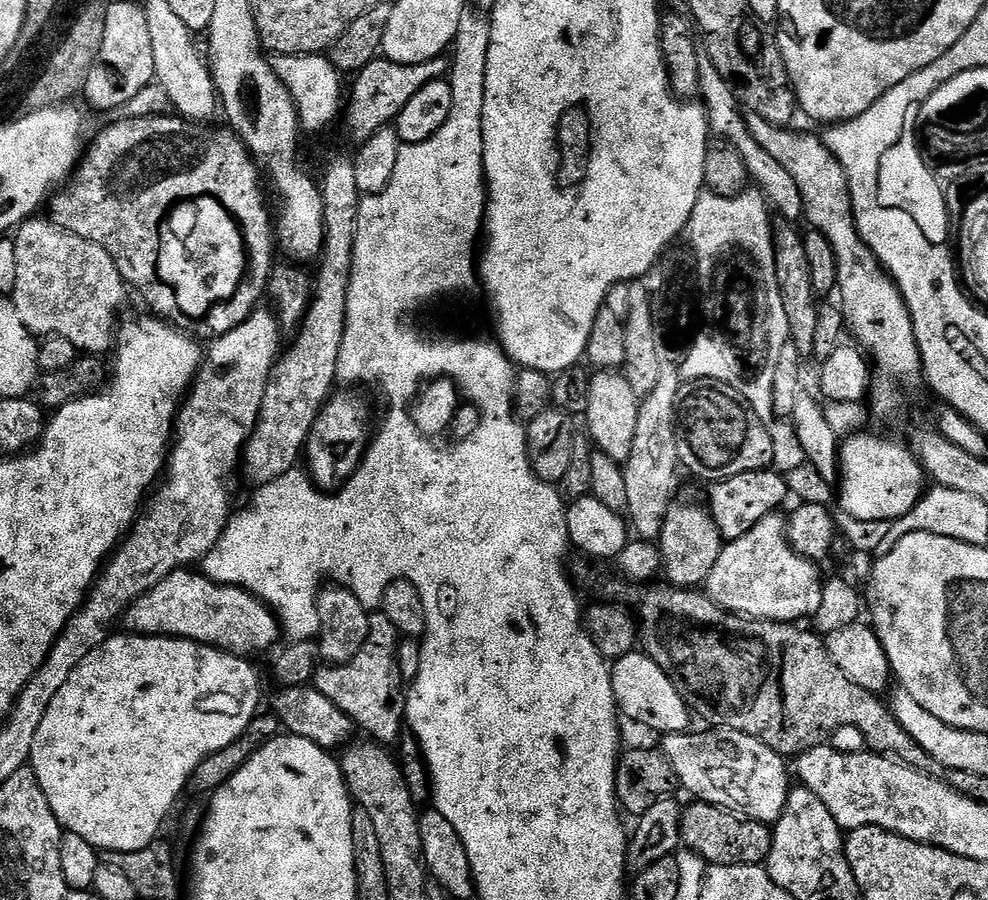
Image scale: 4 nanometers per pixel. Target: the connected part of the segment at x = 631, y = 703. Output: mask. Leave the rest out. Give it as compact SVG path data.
M637 650L615 661L611 669L616 707L625 721L633 720L652 732L660 732L659 734L689 731L688 704L682 698L682 694L678 694L674 682L670 682L670 678L662 670L662 666L658 666L658 662L650 659L644 651Z

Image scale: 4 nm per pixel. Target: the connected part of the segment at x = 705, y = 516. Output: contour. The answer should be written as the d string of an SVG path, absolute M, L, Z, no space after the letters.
M674 502L668 507L668 513L664 516L662 522L662 530L660 531L660 539L658 547L662 557L662 576L667 583L673 588L695 589L697 586L703 585L708 579L710 570L714 570L714 562L718 562L720 550L722 547L722 537L718 526L714 522L712 513L707 507L696 504L680 504Z

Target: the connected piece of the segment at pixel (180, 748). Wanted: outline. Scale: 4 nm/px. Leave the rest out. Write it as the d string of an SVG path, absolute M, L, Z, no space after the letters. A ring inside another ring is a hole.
M109 635L98 650L90 650L82 662L66 678L66 686L54 694L54 702L50 702L50 710L42 718L42 726L38 726L38 734L34 734L32 759L30 767L38 778L38 786L42 786L42 794L46 794L46 802L50 802L50 810L58 818L64 832L78 834L78 838L86 838L90 846L104 852L133 852L150 846L157 839L160 827L168 816L168 811L176 804L176 799L189 787L194 770L210 754L230 746L250 726L250 722L261 711L260 680L251 668L249 661L242 656L232 656L221 648L211 648L193 640L179 640L173 636L124 636Z

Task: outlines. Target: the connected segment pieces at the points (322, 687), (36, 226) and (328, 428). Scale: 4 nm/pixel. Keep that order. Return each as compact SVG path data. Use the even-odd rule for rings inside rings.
M373 611L368 617L368 637L362 651L348 664L317 667L314 677L314 687L345 712L353 725L368 735L365 737L381 746L395 745L406 728L406 681L400 677L396 657L401 643L394 622L386 618L384 611Z
M40 219L25 220L14 232L18 286L10 293L10 299L16 305L18 318L22 318L22 322L37 338L66 338L69 342L74 342L77 353L104 354L108 347L113 347L117 339L120 311L128 300L129 285L125 284L114 257L102 250L102 246L64 231L53 224L51 219Z
M340 390L318 414L306 445L307 471L321 490L339 490L356 472L370 443L368 432L368 404L356 390Z

